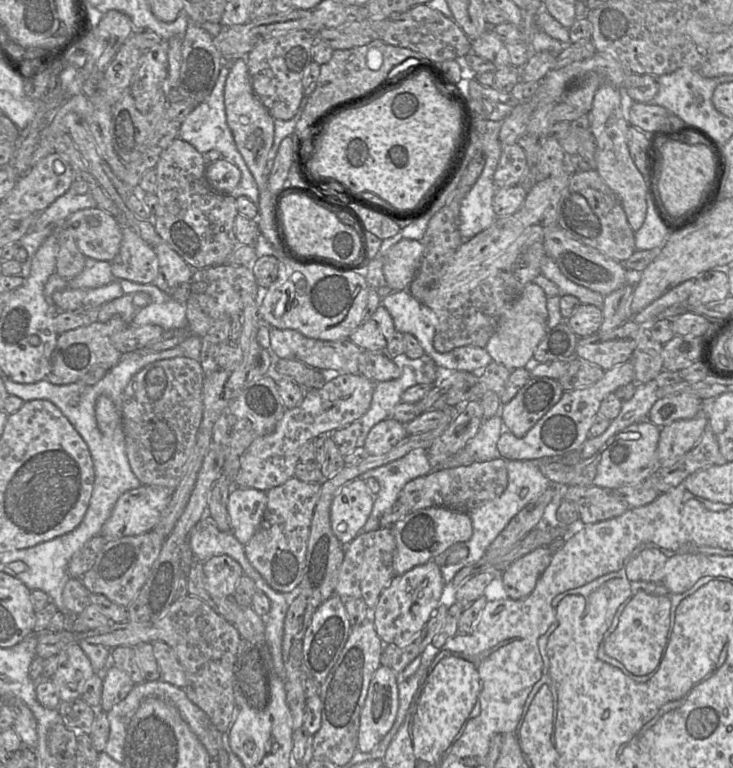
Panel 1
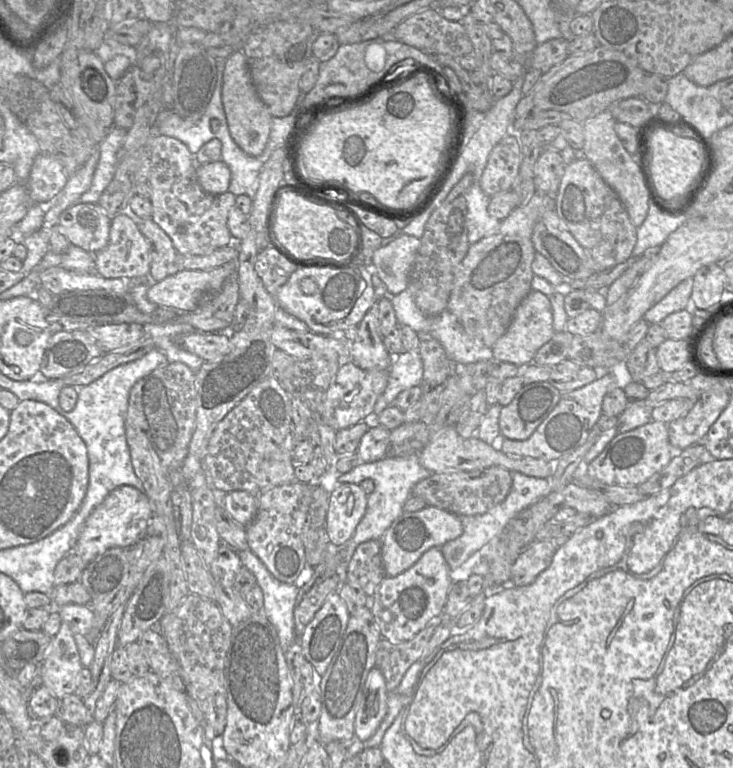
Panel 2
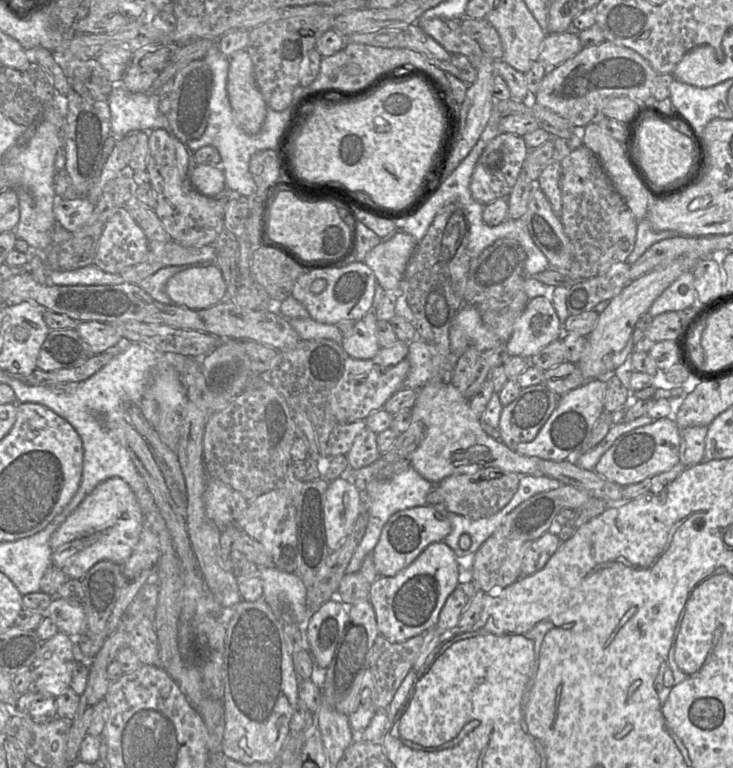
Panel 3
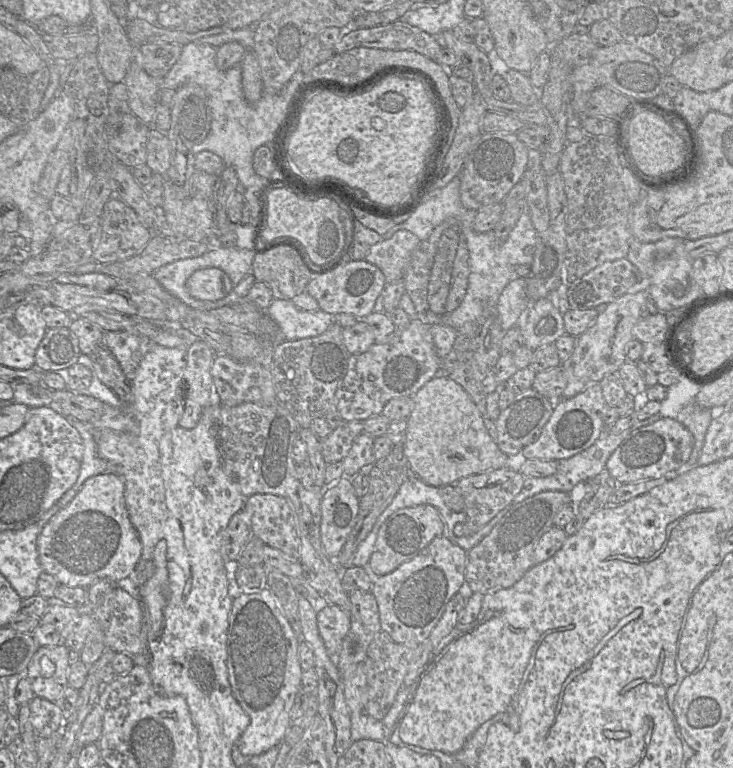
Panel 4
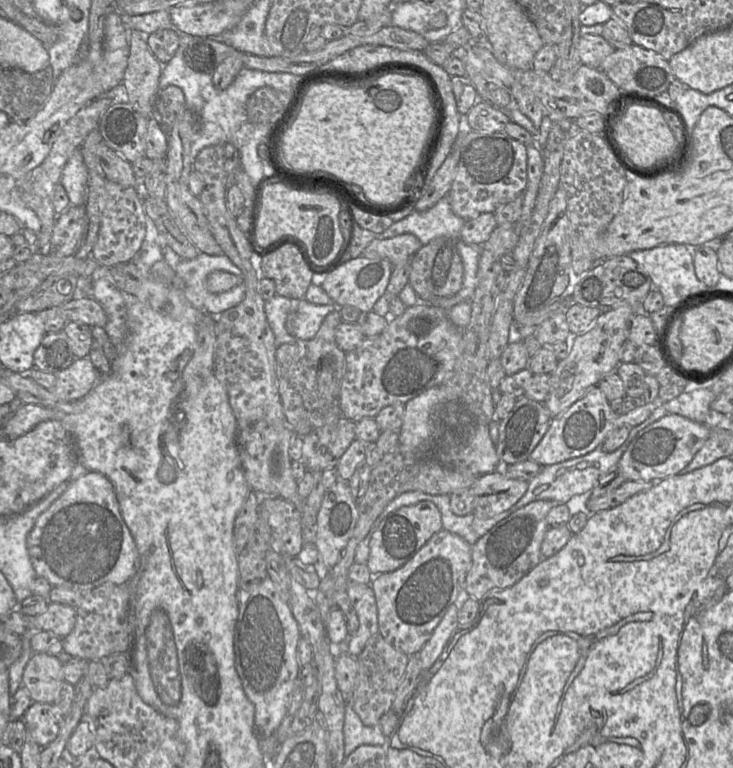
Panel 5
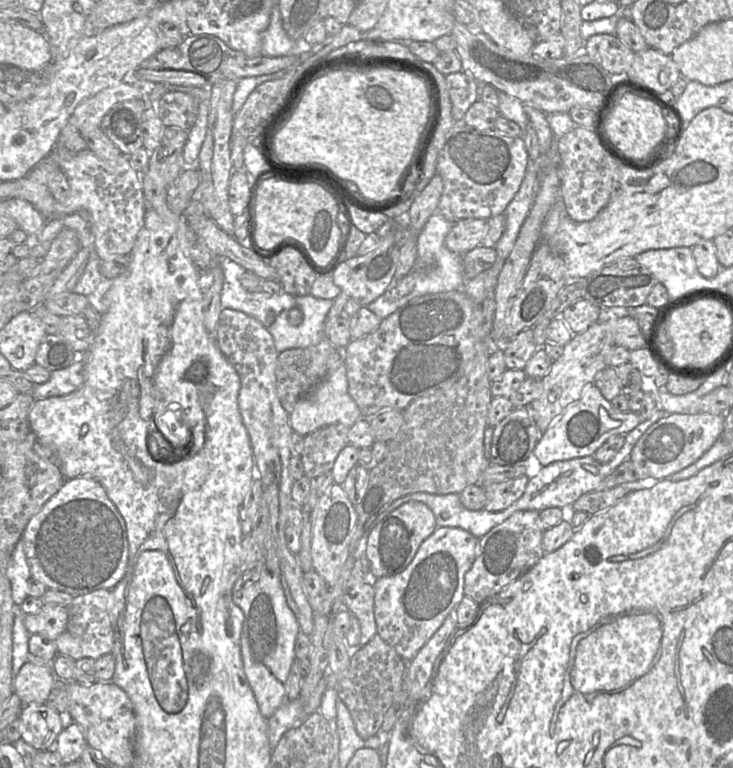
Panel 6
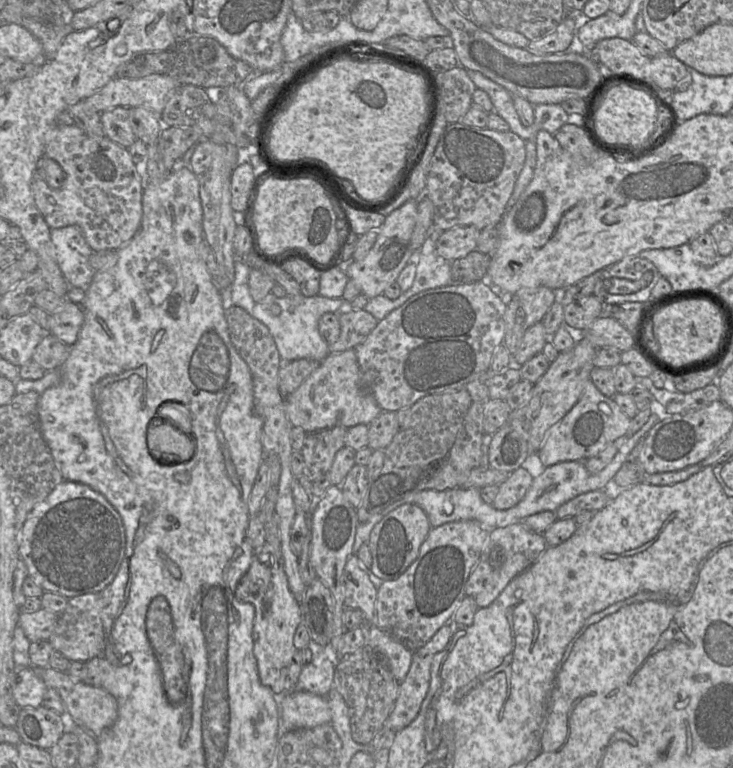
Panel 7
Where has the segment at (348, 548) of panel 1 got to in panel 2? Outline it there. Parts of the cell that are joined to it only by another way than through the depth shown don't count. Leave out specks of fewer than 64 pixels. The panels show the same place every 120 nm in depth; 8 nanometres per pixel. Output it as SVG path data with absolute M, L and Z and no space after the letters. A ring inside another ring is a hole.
M381 540L359 544L348 566L347 583L354 588L361 588L371 599L386 577L389 576L383 566Z

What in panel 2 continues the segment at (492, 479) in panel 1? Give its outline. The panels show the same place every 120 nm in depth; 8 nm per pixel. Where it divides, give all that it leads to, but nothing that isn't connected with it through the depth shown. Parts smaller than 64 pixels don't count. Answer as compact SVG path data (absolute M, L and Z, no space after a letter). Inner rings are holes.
M492 466L472 471L432 473L431 476L415 484L411 496L417 496L427 505L447 510L457 516L473 516L484 514L503 502L511 486L511 472L503 467Z

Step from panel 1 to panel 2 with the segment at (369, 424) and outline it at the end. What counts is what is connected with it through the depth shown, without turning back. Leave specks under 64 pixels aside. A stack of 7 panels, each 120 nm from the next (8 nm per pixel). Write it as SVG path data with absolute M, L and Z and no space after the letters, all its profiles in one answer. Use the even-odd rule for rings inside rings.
M403 351L394 356L389 368L388 383L378 397L373 413L363 421L376 421L376 417L389 405L393 405L398 394L413 386L419 386L423 377L423 364L418 351Z

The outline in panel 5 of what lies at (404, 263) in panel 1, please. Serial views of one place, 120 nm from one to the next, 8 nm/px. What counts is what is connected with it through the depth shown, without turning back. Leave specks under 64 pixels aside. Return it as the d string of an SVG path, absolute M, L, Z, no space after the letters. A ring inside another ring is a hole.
M405 233L387 239L374 239L363 250L366 258L387 258L392 265L409 263L422 243L413 234Z

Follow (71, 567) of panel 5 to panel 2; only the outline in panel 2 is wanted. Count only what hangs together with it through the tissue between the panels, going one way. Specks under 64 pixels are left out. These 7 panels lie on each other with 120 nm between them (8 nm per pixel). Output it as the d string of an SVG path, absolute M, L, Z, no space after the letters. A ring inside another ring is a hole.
M133 486L114 489L87 518L78 541L70 553L92 562L96 556L113 547L128 548L144 537L154 511L144 491Z

